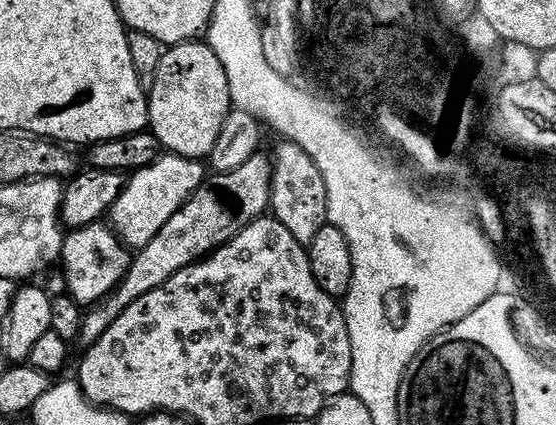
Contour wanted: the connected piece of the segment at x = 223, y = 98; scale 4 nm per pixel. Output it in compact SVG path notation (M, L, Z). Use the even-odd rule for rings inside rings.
M206 40L179 41L164 48L147 93L147 123L150 133L166 152L206 158L232 108L225 67L221 67L221 59L217 59Z

